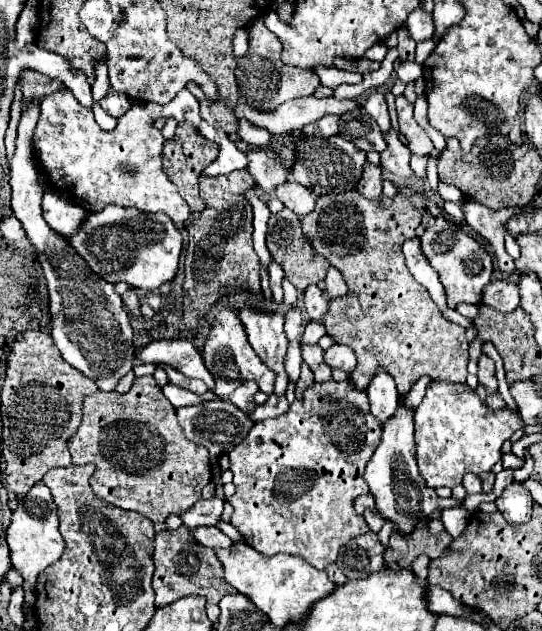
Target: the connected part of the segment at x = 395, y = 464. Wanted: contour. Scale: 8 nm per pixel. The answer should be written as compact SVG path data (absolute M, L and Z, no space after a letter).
M403 396L399 398L399 410L391 416L391 422L383 424L381 442L365 468L365 480L369 484L371 494L377 500L379 514L383 518L391 520L397 526L397 530L403 534L409 534L417 526L419 518L421 518L421 522L425 522L429 514L461 504L455 498L447 498L447 500L439 498L435 494L435 490L431 490L423 484L423 478L419 476L419 468L417 468L417 460L415 460L413 410L403 404Z

